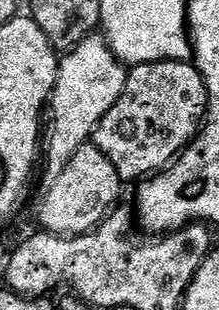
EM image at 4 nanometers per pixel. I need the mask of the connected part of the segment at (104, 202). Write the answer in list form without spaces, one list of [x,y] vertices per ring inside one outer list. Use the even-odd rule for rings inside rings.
[[[94,143],[81,146],[77,155],[69,159],[69,167],[51,185],[46,186],[47,194],[39,205],[39,221],[44,230],[58,233],[61,237],[80,237],[91,229],[96,229],[116,208],[121,182],[117,167],[105,159],[105,155]]]

